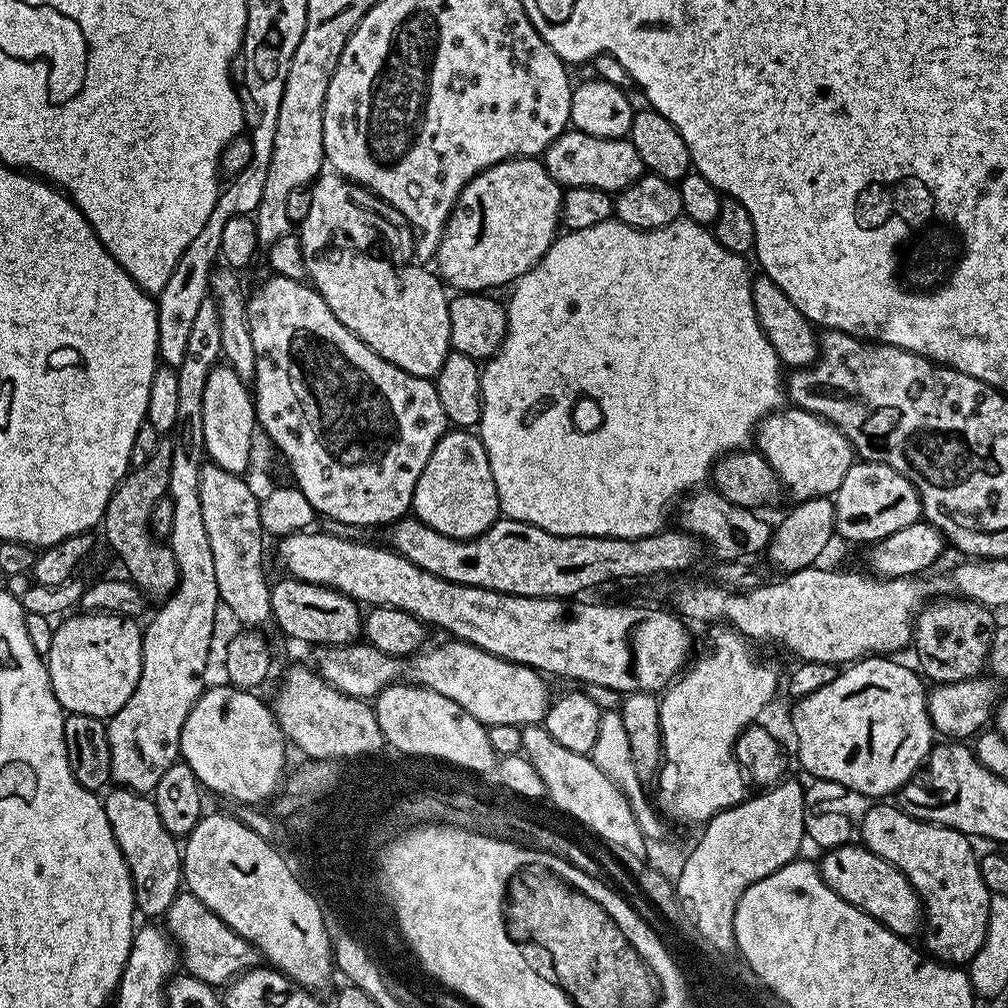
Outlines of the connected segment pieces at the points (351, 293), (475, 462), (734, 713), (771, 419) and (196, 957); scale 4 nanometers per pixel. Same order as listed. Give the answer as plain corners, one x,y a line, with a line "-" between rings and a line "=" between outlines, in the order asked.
331,170
316,177
311,192
312,201
304,212
304,221
298,224
306,276
311,287
324,299
326,306
330,306
334,318
338,318
346,330
362,338
370,350
386,358
386,362
415,376
435,378
452,347
448,309
450,296
435,271
427,272
422,265
416,264
417,245
412,225
381,196
375,196
369,188
=
449,430
434,446
418,486
414,486
411,511
430,530
459,540
473,540
501,519
498,490
490,474
490,458
479,435
472,430
=
716,626
712,630
713,648
696,665
693,663
683,675
673,680
659,697
662,763
655,785
656,796
674,819
697,826
718,815
722,809
732,808
745,799
746,776
736,760
733,748
739,736
757,723
762,706
778,692
775,670
756,660
755,654
748,649
750,644
745,637
735,628
727,626
=
795,406
781,407
759,421
754,433
754,444
780,475
780,483
786,489
787,495
789,492
796,502
812,500
816,496
831,497
838,490
838,486
842,486
842,478
846,478
846,470
850,470
854,462
851,442
832,423
=
190,891
177,892
174,902
170,902
170,906
164,911
162,924
172,937
172,943
176,945
183,971
202,982
213,986
227,986
248,969
257,967
256,947
230,930
230,926
226,926
226,922
218,918
218,914
211,912

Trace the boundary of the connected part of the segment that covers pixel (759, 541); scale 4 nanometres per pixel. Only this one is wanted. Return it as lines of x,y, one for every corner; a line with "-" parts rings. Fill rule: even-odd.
711,486
701,487
683,497
680,508
679,527
703,542
720,562
729,560
747,561
759,554
767,553
768,543
772,540
773,525
763,520
759,511
742,506
734,506

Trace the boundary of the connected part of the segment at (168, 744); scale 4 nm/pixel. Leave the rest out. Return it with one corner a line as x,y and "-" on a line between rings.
209,298
202,302
202,306
198,306
198,314
194,317
194,327
190,329
190,339
186,346
186,358
182,358
182,366
176,369
178,374
178,424
174,429
174,435
171,437
172,442
172,457
170,458
170,486
168,487
168,495
172,497
174,514
173,524
166,543
172,549
174,558
178,562
178,574
180,575
180,585
177,586
172,595
167,600
159,605
160,608
152,616
152,621
142,628
142,674
138,678
138,686
134,686
134,694
130,694
130,698
126,698
126,706
122,706
122,710
110,717
107,721
108,725
108,741
110,742
110,762
112,763
112,780
119,787
131,788
133,792
141,794
151,793
153,788
158,786
158,778
162,778
162,774
166,774
166,770
170,770
172,764
177,763
180,756
180,739
182,738
182,726
186,722
186,718
190,714
190,710
194,706
194,702
198,702
198,698
203,694
206,681
204,681
204,671
208,668
208,651
212,648
212,635
216,632
216,608
221,607
220,595
218,594
218,582
214,582
214,554
210,551
210,541
206,534
206,525
202,522
202,498
198,494
198,482
200,481
200,471
206,462
206,453
204,450
204,439
202,438
202,390
206,390
206,378
210,378
210,370
221,363
222,357
222,318
218,318
218,306
215,299

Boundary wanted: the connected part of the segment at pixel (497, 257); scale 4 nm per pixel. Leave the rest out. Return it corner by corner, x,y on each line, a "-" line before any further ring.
540,158
503,160
479,172
456,199
456,207
452,209
448,224
444,227
444,236
434,249
435,267
443,283
449,289
456,288
452,290
457,293
487,293
503,284
515,285
522,274
540,262
556,240
561,227
560,209
564,206
564,194
565,189
554,182
554,178
550,178
543,159

